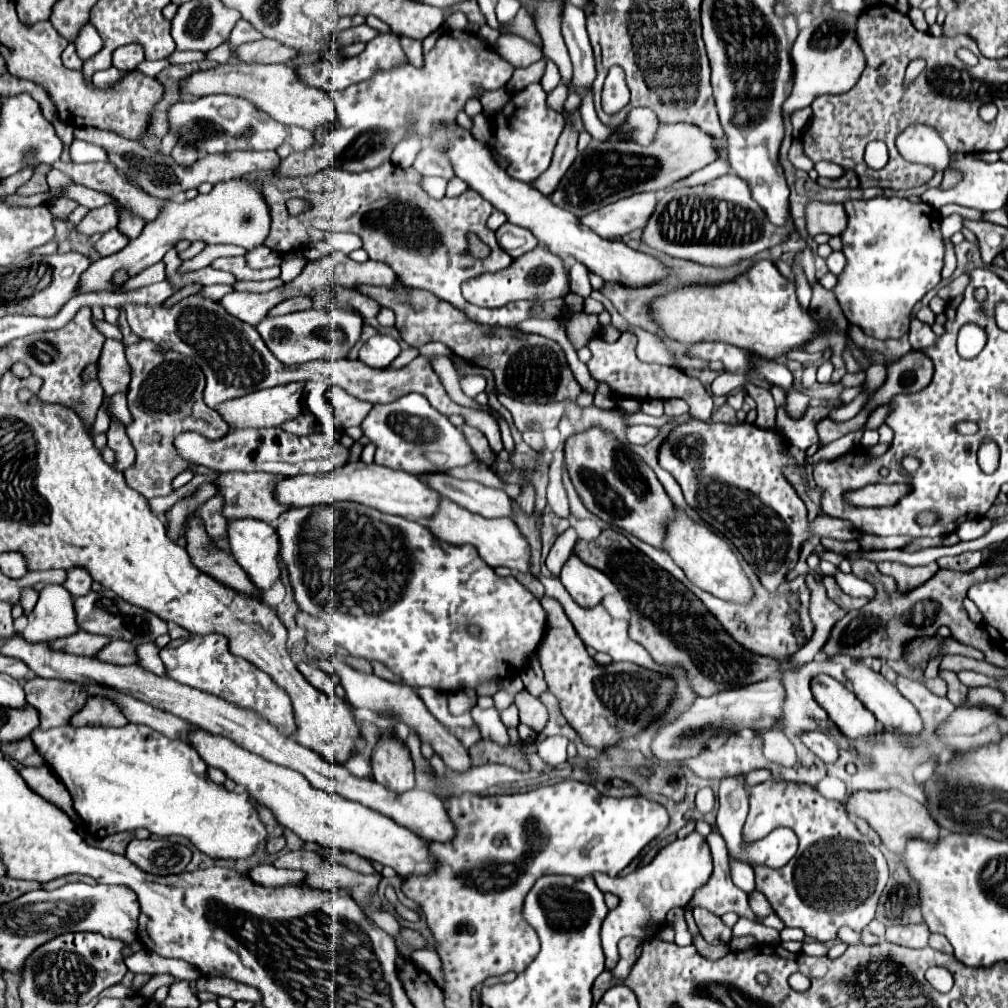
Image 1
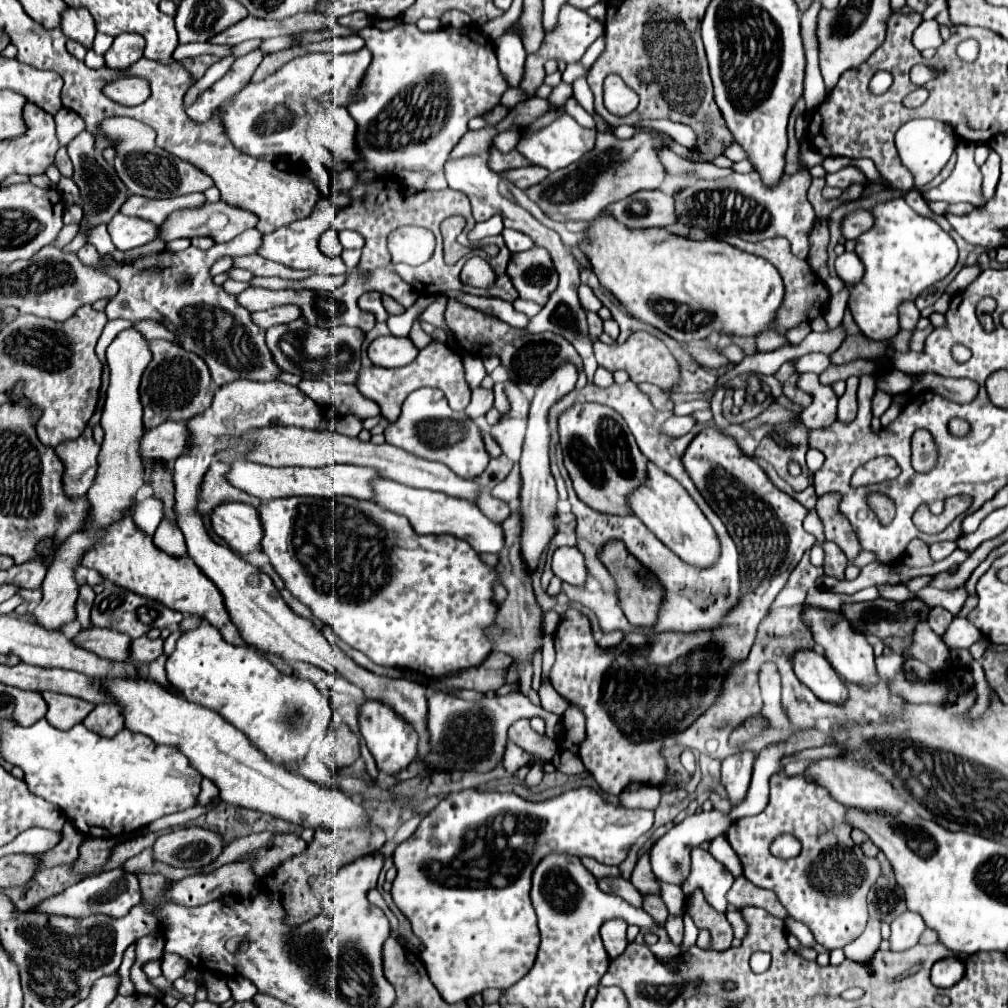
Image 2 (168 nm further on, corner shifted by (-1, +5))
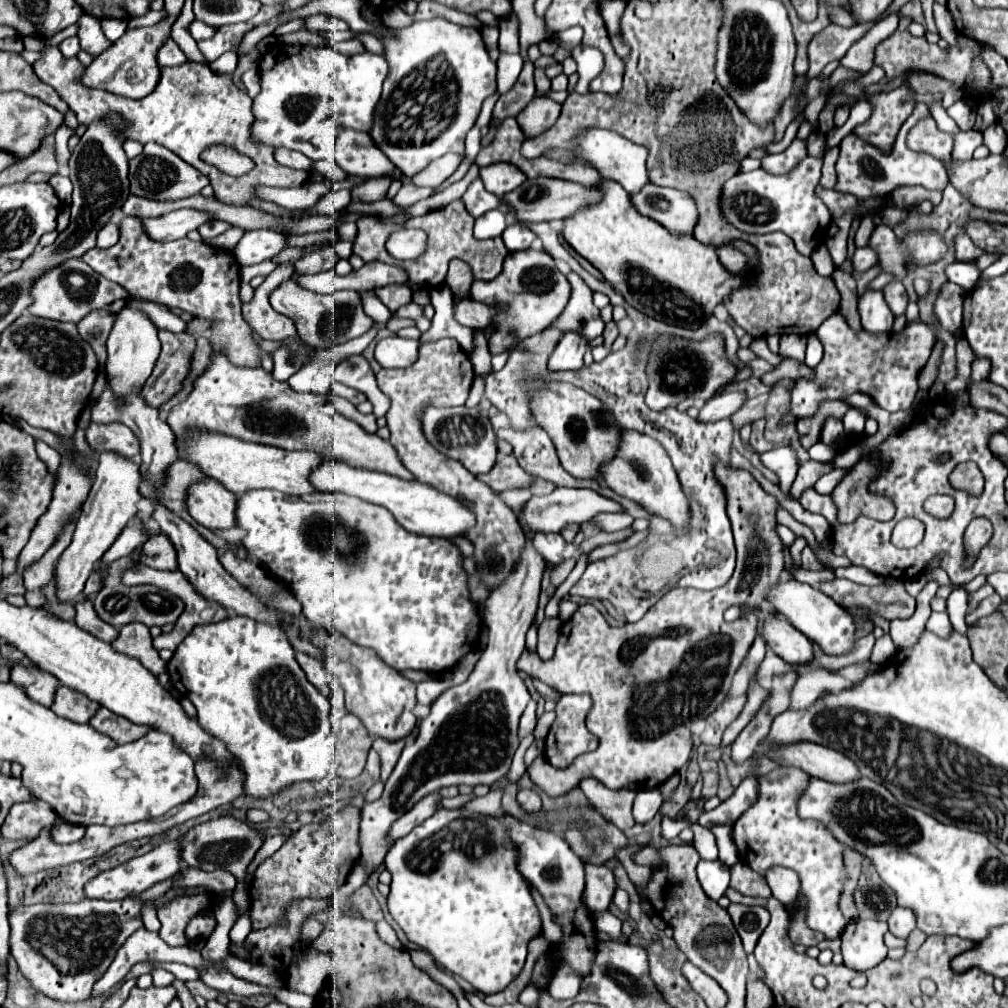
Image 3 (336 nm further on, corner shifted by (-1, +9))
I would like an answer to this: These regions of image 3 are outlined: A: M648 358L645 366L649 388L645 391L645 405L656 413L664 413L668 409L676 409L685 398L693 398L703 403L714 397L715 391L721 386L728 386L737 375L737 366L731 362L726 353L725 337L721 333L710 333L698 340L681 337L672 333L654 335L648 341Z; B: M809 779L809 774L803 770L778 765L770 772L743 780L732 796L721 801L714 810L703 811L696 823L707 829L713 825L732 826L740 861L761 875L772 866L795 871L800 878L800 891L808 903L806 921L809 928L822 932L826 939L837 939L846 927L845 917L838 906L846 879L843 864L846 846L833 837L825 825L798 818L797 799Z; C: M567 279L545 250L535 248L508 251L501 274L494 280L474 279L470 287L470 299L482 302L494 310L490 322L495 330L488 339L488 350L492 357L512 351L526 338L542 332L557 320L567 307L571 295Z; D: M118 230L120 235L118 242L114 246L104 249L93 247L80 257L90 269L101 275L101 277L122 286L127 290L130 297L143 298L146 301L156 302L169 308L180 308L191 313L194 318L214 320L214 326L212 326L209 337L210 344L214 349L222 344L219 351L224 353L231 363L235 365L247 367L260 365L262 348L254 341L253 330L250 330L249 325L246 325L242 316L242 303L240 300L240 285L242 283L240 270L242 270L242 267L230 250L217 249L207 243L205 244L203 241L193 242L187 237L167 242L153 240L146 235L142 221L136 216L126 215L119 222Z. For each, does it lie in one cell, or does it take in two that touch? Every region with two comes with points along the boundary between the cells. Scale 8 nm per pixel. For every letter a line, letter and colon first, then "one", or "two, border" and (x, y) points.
A: one
B: two, border (757, 776), (757, 795), (754, 802), (734, 822), (733, 826)
C: one
D: one

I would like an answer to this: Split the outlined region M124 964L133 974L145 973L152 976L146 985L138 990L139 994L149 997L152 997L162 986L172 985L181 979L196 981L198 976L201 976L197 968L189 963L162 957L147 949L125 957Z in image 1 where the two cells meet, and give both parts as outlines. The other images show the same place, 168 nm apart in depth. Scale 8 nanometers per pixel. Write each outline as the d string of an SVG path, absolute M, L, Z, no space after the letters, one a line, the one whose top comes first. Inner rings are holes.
M142 949L125 957L124 964L133 974L145 973L150 976L169 974L189 982L196 981L198 976L201 976L197 968L189 963L162 957L147 949Z
M163 974L158 976L152 976L152 978L144 985L138 993L143 996L152 997L155 992L162 986L169 986L181 979L174 977L173 975Z

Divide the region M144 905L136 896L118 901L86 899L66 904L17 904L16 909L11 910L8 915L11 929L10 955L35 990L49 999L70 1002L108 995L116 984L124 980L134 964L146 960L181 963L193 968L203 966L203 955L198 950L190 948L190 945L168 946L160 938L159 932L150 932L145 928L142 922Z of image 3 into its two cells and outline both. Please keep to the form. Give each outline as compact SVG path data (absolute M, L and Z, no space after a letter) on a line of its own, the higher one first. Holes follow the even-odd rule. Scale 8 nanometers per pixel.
M136 896L118 901L86 899L66 904L17 904L16 909L8 915L11 929L10 955L33 988L49 999L70 1002L87 1000L91 997L96 982L113 963L117 950L143 925L144 905Z
M144 925L138 927L138 929L127 938L121 948L117 950L113 963L109 965L108 970L101 976L101 979L96 982L96 986L93 988L91 997L104 997L108 995L114 986L120 981L124 980L125 975L130 972L132 966L139 962L145 961L157 961L162 963L181 963L193 968L200 968L203 966L203 955L190 948L190 945L183 947L168 946L163 939L160 938L159 932L150 932Z

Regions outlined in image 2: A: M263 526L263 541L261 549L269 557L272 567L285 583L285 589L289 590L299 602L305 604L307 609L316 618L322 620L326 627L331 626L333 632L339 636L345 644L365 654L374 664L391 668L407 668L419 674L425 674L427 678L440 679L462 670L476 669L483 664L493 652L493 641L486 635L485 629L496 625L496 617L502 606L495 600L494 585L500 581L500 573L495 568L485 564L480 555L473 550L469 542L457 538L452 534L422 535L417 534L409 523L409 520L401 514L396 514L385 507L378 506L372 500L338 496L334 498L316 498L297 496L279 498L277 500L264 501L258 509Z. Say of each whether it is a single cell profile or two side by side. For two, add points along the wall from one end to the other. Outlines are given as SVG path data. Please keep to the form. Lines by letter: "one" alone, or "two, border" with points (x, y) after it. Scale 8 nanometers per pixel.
A: one

